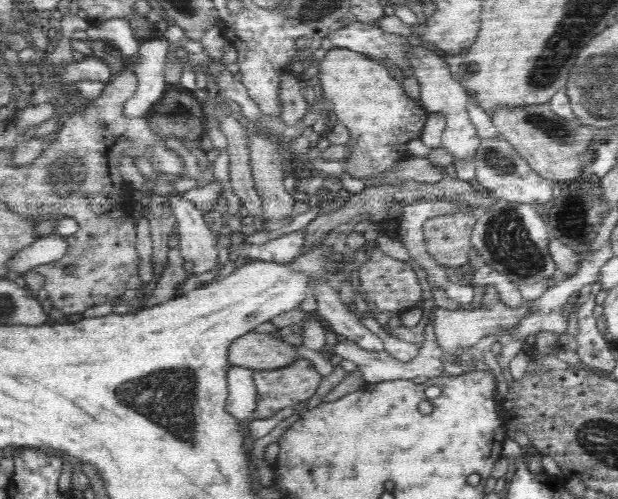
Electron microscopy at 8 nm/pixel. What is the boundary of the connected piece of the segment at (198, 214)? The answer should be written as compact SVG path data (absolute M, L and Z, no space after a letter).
M173 187L170 204L179 228L179 245L184 261L192 261L191 274L200 275L218 265L217 233L208 228L202 212Z

